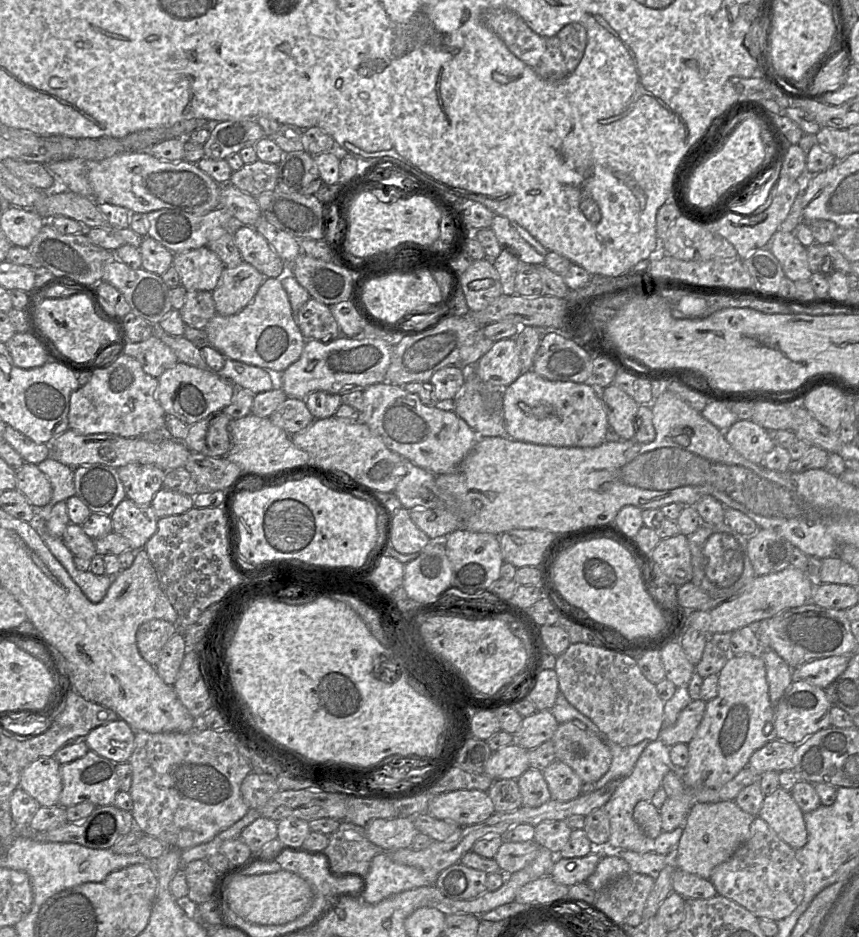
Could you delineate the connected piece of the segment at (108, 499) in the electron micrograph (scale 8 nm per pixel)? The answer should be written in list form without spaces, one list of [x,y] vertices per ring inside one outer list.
[[[84,464],[74,468],[74,485],[76,496],[92,513],[111,515],[126,498],[117,468],[104,464]]]

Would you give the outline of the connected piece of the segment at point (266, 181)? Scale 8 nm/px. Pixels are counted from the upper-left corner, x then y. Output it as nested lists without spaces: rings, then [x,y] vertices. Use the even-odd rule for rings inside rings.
[[[259,159],[245,164],[241,169],[233,171],[228,183],[252,196],[276,189],[278,182],[278,165]]]

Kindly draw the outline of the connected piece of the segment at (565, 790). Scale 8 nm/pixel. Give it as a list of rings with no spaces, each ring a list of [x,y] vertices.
[[[555,759],[542,772],[552,799],[568,801],[580,795],[583,781],[561,760]]]

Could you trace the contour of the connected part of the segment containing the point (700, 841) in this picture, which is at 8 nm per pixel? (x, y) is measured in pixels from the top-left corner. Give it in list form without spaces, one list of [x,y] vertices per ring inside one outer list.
[[[735,801],[695,803],[683,823],[682,835],[675,850],[675,867],[709,879],[713,870],[747,841],[754,818],[740,809]]]

